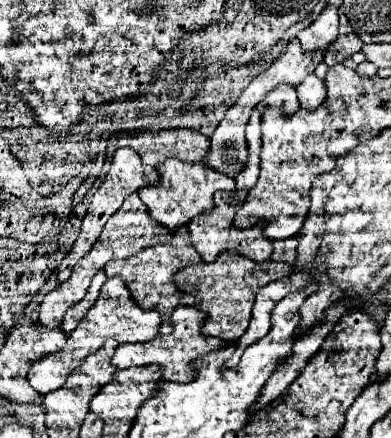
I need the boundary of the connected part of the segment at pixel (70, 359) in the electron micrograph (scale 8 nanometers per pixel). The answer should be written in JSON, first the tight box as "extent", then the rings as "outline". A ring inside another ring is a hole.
{"extent":[28,277,162,395],"outline":[[[112,277],[112,279],[108,279],[104,283],[96,305],[88,311],[84,321],[80,321],[78,329],[74,329],[70,333],[65,348],[60,353],[54,353],[54,355],[48,355],[48,357],[42,357],[40,361],[36,361],[36,365],[32,365],[32,375],[28,377],[28,381],[38,393],[48,395],[50,391],[60,389],[70,372],[80,366],[84,361],[84,357],[96,353],[104,345],[104,341],[108,337],[112,337],[112,339],[116,339],[120,343],[148,343],[160,333],[158,331],[160,325],[162,325],[160,313],[140,309],[134,303],[126,283],[120,277]],[[148,333],[152,333],[152,337],[148,337]]]}

